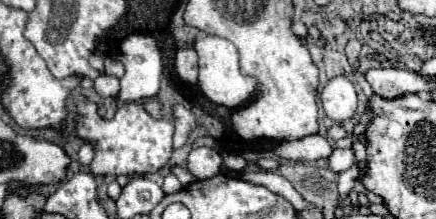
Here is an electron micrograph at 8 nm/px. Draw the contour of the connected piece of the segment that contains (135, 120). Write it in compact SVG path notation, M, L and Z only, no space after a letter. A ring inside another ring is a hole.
M83 97L77 99L79 111L83 113L77 123L77 133L95 149L95 159L91 163L91 171L97 171L97 175L143 175L143 173L155 173L159 171L171 157L173 147L173 125L169 121L153 119L145 113L145 109L139 103L125 103L117 109L113 119L105 121L97 115L97 107L91 101L85 101Z

